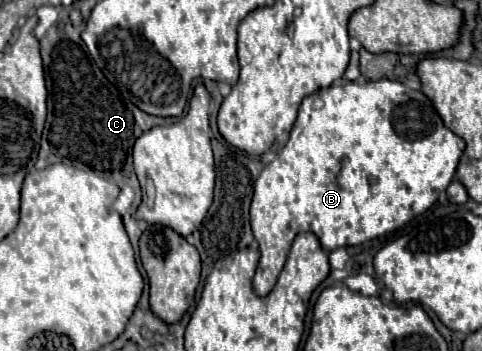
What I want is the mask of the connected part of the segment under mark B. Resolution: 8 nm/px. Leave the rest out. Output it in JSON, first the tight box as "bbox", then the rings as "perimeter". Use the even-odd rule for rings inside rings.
{"bbox":[250,78,464,296],"perimeter":[[[382,78],[382,80],[376,80],[376,82],[366,82],[366,84],[358,84],[358,82],[346,82],[346,84],[340,84],[340,86],[330,86],[326,90],[320,90],[316,94],[310,94],[302,100],[300,104],[300,110],[298,110],[298,120],[290,132],[290,140],[286,142],[286,146],[280,150],[280,154],[276,156],[276,160],[272,160],[260,174],[260,178],[256,180],[254,184],[254,198],[252,198],[252,206],[250,206],[250,224],[252,224],[252,232],[254,232],[254,238],[258,240],[260,244],[260,262],[258,262],[258,268],[256,268],[256,274],[254,274],[254,292],[258,296],[266,296],[272,286],[276,284],[278,280],[278,274],[286,262],[286,256],[288,256],[288,250],[290,250],[290,244],[294,240],[294,236],[298,232],[314,232],[316,238],[320,240],[322,248],[324,250],[336,250],[336,248],[342,248],[342,246],[356,246],[356,244],[362,244],[362,242],[368,242],[372,238],[378,238],[382,234],[388,234],[388,232],[394,232],[398,228],[402,228],[404,224],[408,224],[412,218],[416,218],[418,214],[426,212],[436,200],[438,196],[448,188],[448,184],[452,182],[452,176],[456,172],[456,166],[458,166],[458,160],[464,152],[464,140],[460,136],[456,136],[452,130],[448,130],[438,112],[434,110],[432,102],[420,92],[420,90],[412,90],[408,86],[404,86],[402,82],[394,82],[394,80],[388,80],[388,78]],[[370,176],[376,176],[378,182],[376,184],[370,184],[368,178]]]}

